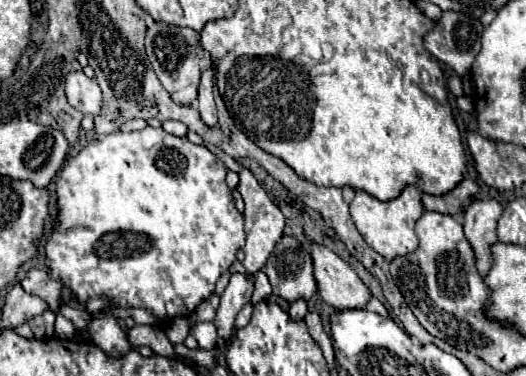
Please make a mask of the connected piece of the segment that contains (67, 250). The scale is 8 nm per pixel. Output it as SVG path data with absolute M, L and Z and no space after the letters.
M143 128L139 132L113 132L103 140L89 142L77 156L69 158L57 178L57 208L59 208L59 226L53 229L45 243L45 254L49 264L49 274L59 278L67 288L73 292L73 300L85 302L91 296L109 296L121 308L145 308L151 310L159 320L169 320L175 316L189 316L203 300L207 300L213 290L217 278L229 270L235 262L235 254L239 248L245 246L245 232L243 232L243 216L233 204L231 190L225 182L225 164L209 152L205 146L191 144L187 138L179 138L167 134L163 128Z

